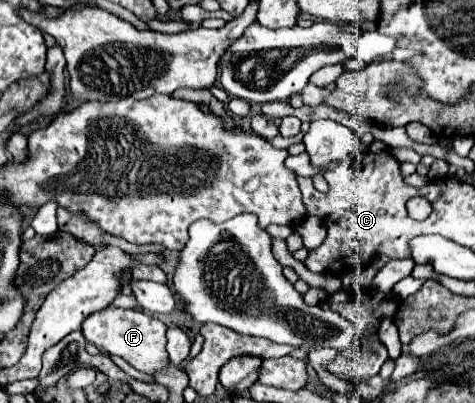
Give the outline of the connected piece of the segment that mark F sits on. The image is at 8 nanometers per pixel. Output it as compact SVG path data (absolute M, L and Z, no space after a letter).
M107 307L101 311L95 311L91 317L83 321L83 337L99 347L101 351L107 351L109 355L123 357L129 365L133 365L137 371L143 371L147 375L155 375L157 371L163 371L169 367L169 355L165 349L165 331L167 327L147 313L135 311L135 309L117 309Z

